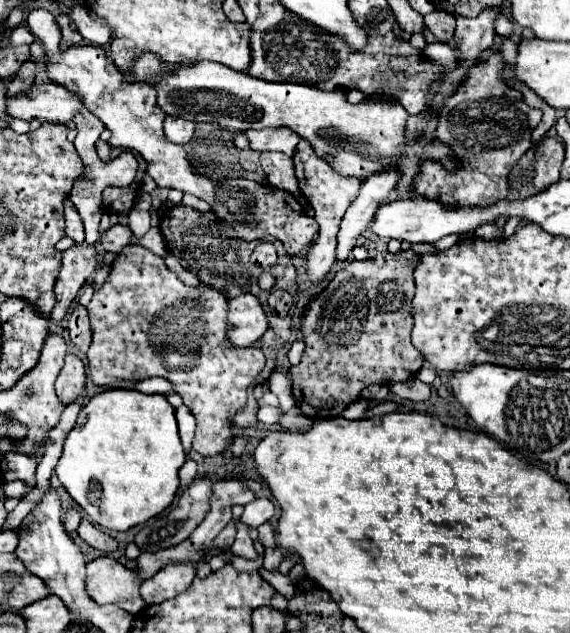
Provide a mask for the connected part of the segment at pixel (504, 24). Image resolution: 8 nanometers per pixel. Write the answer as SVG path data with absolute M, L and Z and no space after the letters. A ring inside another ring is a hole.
M498 16L498 22L496 22L496 34L502 36L502 38L510 38L512 34L512 28L514 28L514 22L508 18L508 16Z

